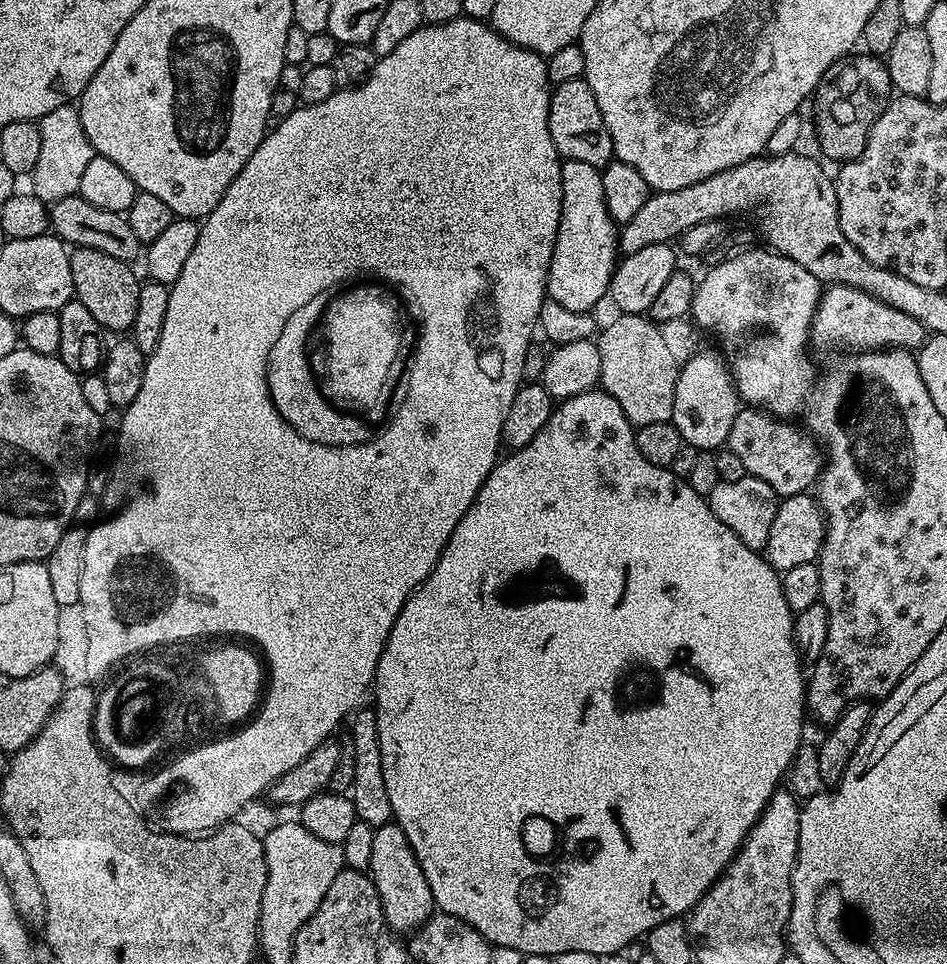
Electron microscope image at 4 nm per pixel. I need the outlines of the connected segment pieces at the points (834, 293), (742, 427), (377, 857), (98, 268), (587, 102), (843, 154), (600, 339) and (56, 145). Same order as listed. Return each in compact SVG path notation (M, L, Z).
M829 284L821 291L810 333L811 345L826 352L832 352L835 348L852 348L848 350L866 352L889 348L908 350L923 344L925 339L926 331L917 318L886 305L860 289L840 284Z
M748 406L737 412L734 426L730 426L726 448L738 454L748 475L766 482L766 486L776 491L777 497L798 496L815 485L822 471L822 452L817 441L803 427L800 428Z
M394 822L375 829L367 871L378 890L387 927L392 927L396 932L411 934L433 915L434 901L430 882L426 882L426 874L422 874L422 866L418 866L418 858L406 834Z
M77 247L71 249L70 274L72 275L72 290L75 299L80 300L82 306L86 306L86 310L90 310L90 314L94 314L101 329L108 331L109 328L112 332L120 332L116 334L124 334L131 329L134 314L138 314L138 294L141 286L141 281L136 280L135 274L132 273L132 267L133 265L129 261L110 258L110 254L102 254L102 250Z
M585 79L562 82L551 89L548 101L548 129L556 151L564 160L586 162L603 170L614 159L610 130L598 110L598 98Z
M849 54L842 60L835 60L830 70L826 70L826 74L820 79L820 84L814 93L816 132L820 135L820 148L830 159L836 160L835 162L847 162L860 157L868 141L868 131L874 126L877 118L884 113L884 108L890 102L894 92L887 63L883 59L871 54L856 55Z
M621 313L617 317L596 338L602 363L599 385L615 397L633 425L669 421L673 416L679 365L694 352L693 327L687 319L672 319L659 328L641 313Z
M71 103L63 104L57 110L50 111L39 120L40 133L42 134L41 153L38 162L30 174L30 190L32 194L47 204L53 204L64 197L79 193L83 171L87 163L93 160L95 152L92 143L86 138L82 128L79 109Z

